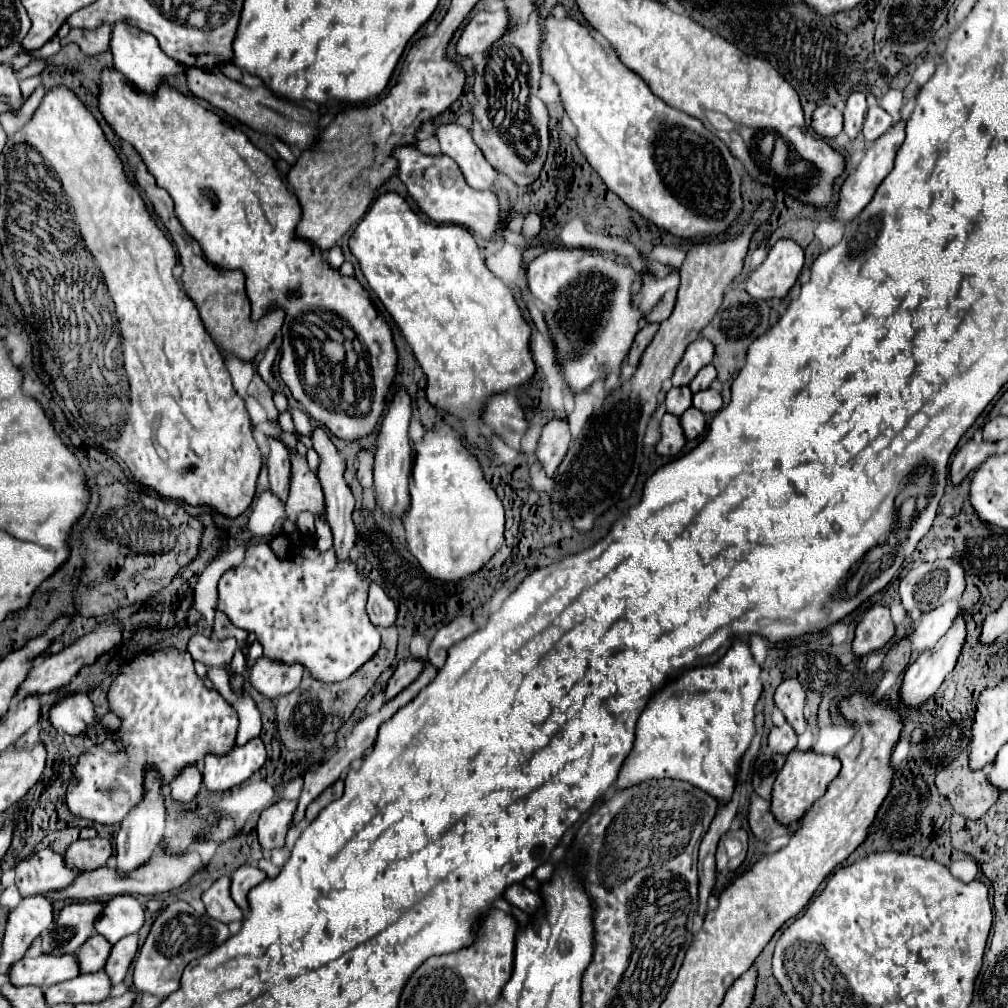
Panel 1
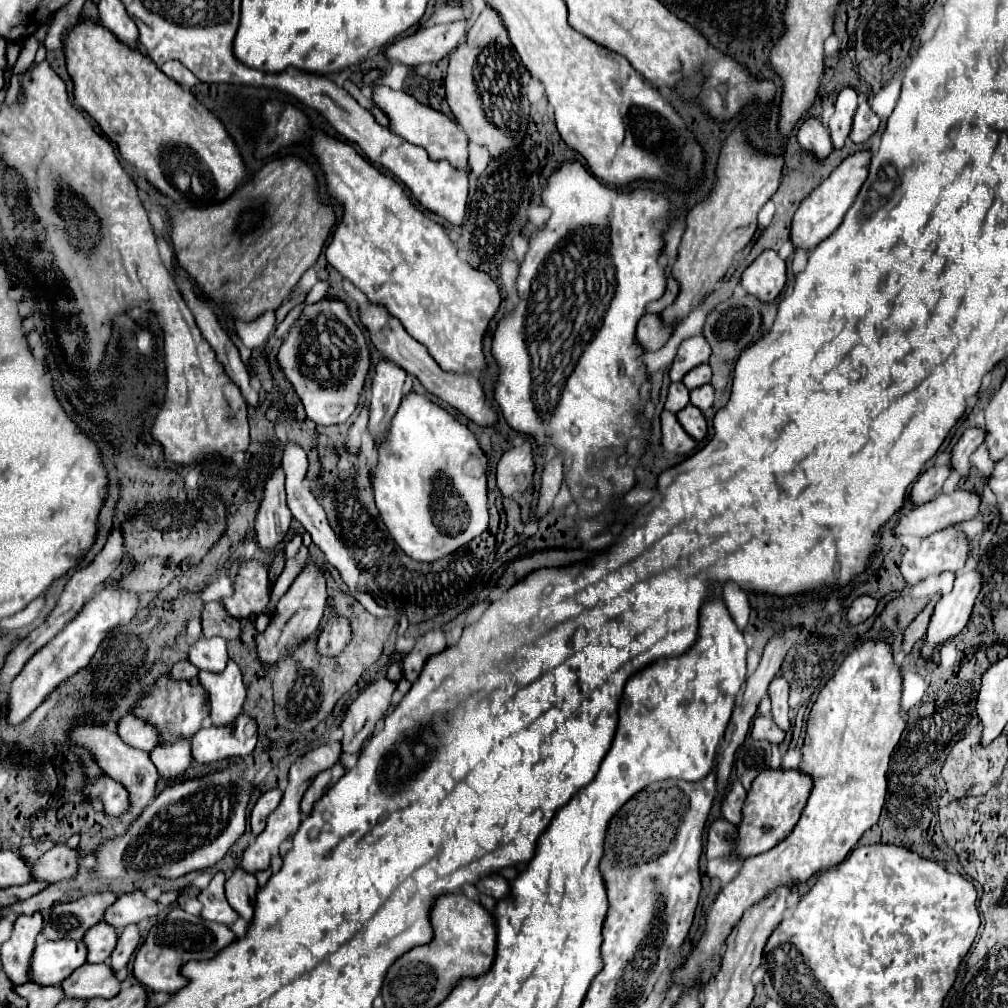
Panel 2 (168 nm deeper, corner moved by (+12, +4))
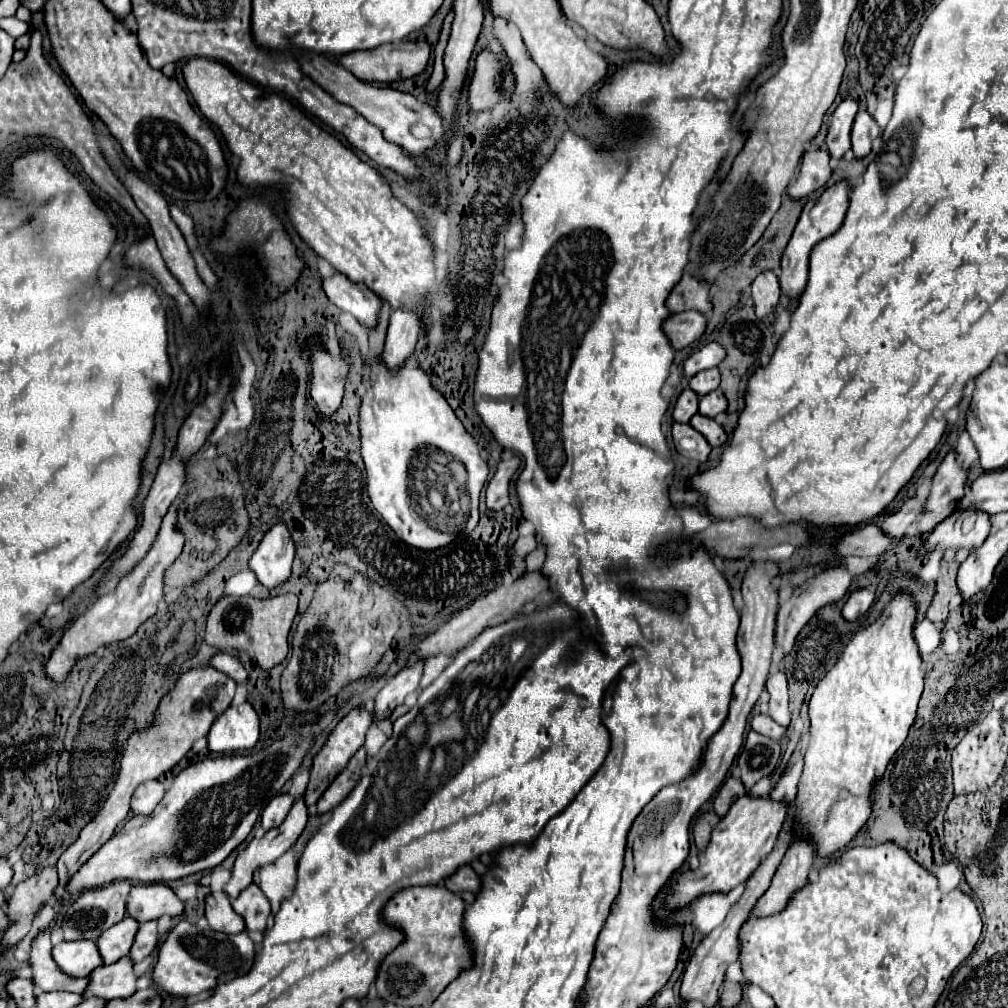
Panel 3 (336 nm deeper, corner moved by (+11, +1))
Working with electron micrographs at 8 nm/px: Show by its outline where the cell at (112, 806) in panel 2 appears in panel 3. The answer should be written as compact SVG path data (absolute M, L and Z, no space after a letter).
M141 784L131 796L131 812L133 814L151 814L161 796L165 794L163 784Z

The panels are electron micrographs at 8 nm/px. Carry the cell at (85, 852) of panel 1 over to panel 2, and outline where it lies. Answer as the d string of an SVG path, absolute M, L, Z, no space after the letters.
M54 845L48 853L44 853L32 867L34 881L58 883L64 879L72 879L78 869L78 851L68 845Z

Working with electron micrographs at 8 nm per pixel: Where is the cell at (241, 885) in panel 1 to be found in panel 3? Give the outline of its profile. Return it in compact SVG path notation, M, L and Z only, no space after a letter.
M257 884L247 886L233 902L231 902L233 910L237 914L243 916L245 924L249 930L257 930L263 932L267 928L267 918L271 914L271 906L269 900L265 898L265 894L261 892L261 888Z

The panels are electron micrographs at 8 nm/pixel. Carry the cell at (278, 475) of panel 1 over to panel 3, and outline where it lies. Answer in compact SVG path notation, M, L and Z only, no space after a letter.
M279 520L273 528L265 532L263 540L249 560L249 566L263 586L275 588L289 578L293 554L295 542L291 538L291 532L287 524Z

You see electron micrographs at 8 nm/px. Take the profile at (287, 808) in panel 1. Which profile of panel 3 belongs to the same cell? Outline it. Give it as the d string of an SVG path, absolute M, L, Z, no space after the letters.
M279 794L279 796L275 796L275 798L265 806L265 810L263 810L263 814L261 814L261 826L263 826L263 830L269 830L269 828L273 828L273 826L279 826L279 824L285 820L285 816L289 814L293 800L295 800L295 798L289 796L289 794Z

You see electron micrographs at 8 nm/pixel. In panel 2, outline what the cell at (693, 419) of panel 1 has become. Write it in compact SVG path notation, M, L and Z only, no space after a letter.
M686 405L676 417L678 417L680 425L686 429L686 433L692 435L696 441L702 441L708 435L708 423L698 407Z

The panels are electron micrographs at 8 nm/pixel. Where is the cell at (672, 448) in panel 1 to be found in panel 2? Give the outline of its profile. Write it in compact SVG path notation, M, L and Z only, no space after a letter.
M670 411L662 413L662 447L680 455L688 455L696 449L696 441L682 429L676 415Z

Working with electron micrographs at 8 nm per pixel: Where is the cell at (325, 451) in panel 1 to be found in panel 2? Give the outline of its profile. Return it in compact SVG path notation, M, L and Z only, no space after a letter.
M316 545L310 547L310 553L312 553L312 565L308 565L294 579L294 583L290 585L286 595L278 601L274 617L270 619L270 625L256 639L256 643L258 643L258 657L260 657L262 663L276 665L278 661L282 661L286 657L288 649L300 645L300 641L306 639L312 631L316 631L320 621L322 621L324 607L326 607L326 579L324 579L322 571L316 565L326 563L326 557L324 557L324 553Z

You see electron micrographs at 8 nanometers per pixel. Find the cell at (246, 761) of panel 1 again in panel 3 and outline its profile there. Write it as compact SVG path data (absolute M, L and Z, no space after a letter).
M249 702L241 706L229 706L219 716L209 734L207 744L211 752L229 754L237 750L251 750L259 740L259 716Z

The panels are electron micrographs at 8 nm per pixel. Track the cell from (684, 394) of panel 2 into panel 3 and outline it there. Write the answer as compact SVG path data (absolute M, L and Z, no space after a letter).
M685 388L675 402L673 420L675 422L689 422L689 418L693 414L697 414L697 402L699 402L699 396L691 388Z

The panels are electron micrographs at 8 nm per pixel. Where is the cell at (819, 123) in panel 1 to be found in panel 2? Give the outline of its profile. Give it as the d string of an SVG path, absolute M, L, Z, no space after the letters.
M808 117L798 129L798 143L804 151L814 153L818 159L826 159L832 151L832 141L820 119Z

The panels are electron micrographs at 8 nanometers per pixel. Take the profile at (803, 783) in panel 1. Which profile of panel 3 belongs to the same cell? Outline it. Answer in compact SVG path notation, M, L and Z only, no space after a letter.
M741 796L721 818L721 822L715 826L711 844L699 858L701 866L693 872L685 872L679 876L679 880L673 884L671 896L667 898L669 908L681 908L687 906L691 900L699 898L701 894L709 892L729 892L735 886L743 884L753 870L771 854L771 850L777 844L779 832L783 828L783 822L787 820L789 802L773 800L773 798L753 798L753 796Z

